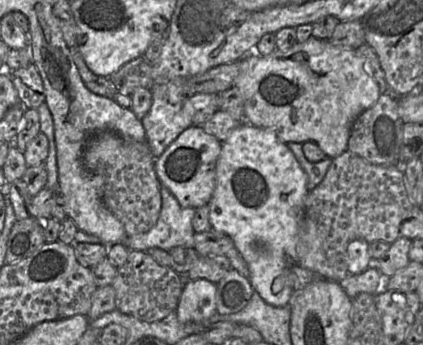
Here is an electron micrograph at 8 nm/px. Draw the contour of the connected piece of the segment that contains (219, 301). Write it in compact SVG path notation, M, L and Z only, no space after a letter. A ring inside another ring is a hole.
M230 268L216 285L216 312L219 315L241 311L254 292L249 279L242 276L234 268Z

